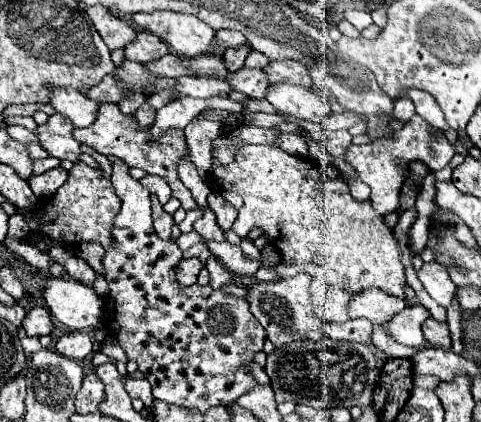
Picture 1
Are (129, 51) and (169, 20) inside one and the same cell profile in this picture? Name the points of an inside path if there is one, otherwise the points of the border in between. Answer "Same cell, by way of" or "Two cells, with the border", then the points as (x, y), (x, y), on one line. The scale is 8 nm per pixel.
Two cells, with the border (136, 29), (156, 35), (162, 43), (169, 47), (170, 51)

